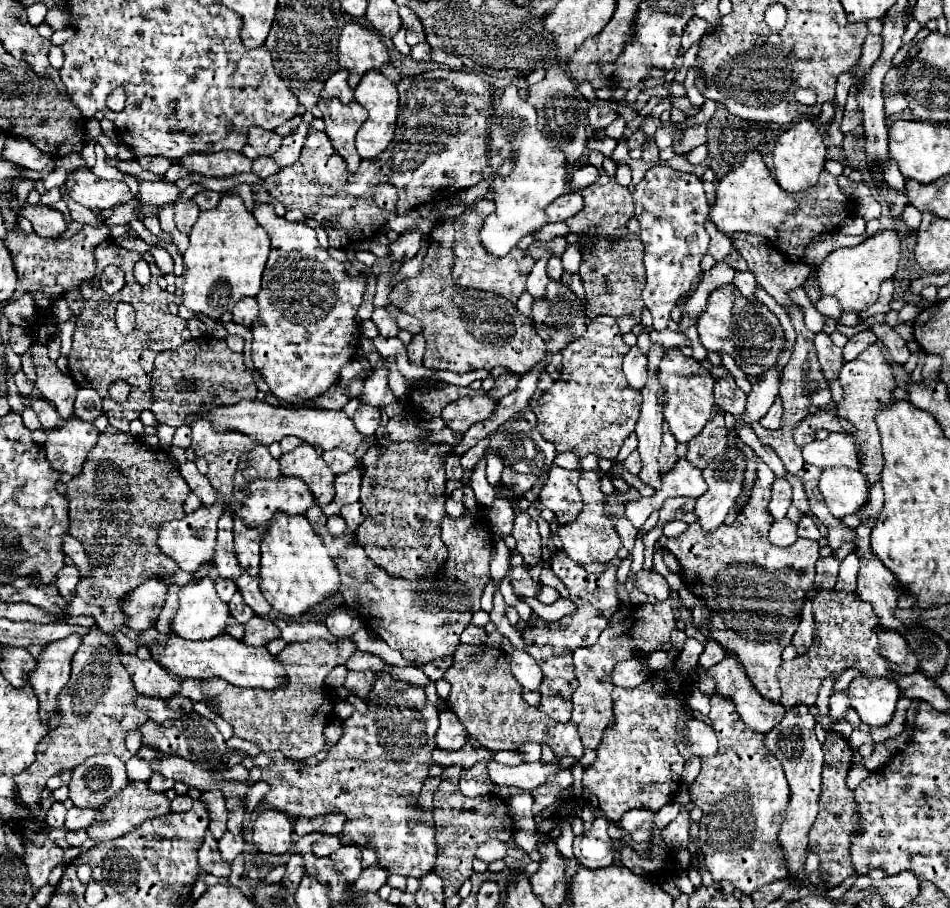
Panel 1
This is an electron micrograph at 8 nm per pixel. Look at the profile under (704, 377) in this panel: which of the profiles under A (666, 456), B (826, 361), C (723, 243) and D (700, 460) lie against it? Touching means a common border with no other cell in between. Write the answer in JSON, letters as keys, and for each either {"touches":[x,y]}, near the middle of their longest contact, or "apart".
{"A":{"touches":[674,436]},"B":"apart","C":"apart","D":{"touches":[703,425]}}

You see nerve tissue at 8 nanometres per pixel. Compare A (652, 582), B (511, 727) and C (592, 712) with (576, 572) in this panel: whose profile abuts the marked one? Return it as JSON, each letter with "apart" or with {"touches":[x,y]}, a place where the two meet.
{"A":"apart","B":{"touches":[551,716]},"C":{"touches":[585,646]}}

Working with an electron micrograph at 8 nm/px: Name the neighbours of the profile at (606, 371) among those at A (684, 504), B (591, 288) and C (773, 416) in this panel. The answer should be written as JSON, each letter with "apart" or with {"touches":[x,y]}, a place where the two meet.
{"A":"apart","B":{"touches":[613,318]},"C":"apart"}

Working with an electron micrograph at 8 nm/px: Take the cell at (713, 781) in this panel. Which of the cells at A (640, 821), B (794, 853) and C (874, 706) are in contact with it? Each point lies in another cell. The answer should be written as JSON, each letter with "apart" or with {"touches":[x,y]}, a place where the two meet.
{"A":"apart","B":{"touches":[787,805]},"C":"apart"}

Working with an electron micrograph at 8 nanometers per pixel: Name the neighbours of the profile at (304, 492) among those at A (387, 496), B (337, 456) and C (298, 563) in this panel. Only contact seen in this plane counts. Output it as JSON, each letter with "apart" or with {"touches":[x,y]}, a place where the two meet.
{"A":"apart","B":"apart","C":{"touches":[283,512]}}

